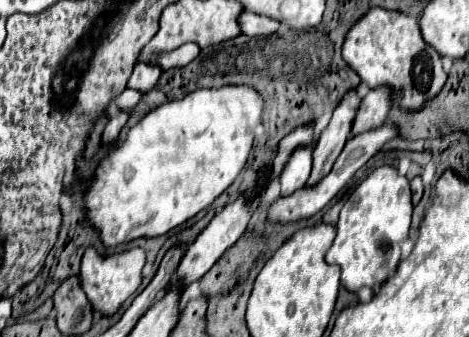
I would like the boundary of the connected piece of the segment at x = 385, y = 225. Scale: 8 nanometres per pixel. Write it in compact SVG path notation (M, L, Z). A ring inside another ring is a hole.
M389 165L377 167L349 195L337 221L337 237L325 257L329 265L341 267L341 285L349 293L357 293L361 287L379 291L379 287L395 273L399 265L399 245L409 235L411 211L409 179L399 177Z

